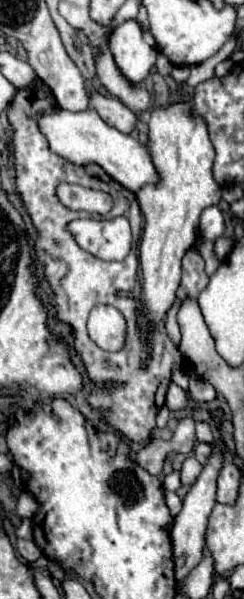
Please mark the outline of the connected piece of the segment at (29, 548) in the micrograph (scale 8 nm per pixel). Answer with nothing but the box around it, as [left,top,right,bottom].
[18,540,42,562]

